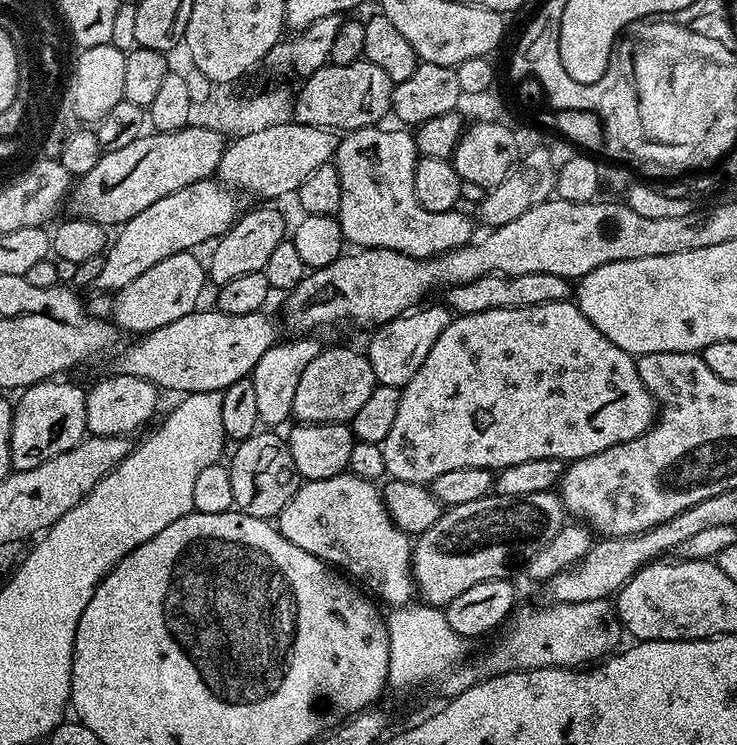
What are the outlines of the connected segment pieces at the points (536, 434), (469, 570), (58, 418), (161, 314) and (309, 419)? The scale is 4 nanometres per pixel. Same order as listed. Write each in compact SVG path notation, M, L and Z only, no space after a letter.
M567 299L542 306L482 310L482 314L457 315L453 318L450 326L442 330L438 342L434 342L430 354L426 354L426 362L422 362L418 374L414 374L414 378L410 378L410 382L404 385L394 427L390 434L386 434L380 449L382 458L386 458L386 473L391 479L428 486L434 478L438 478L438 474L446 474L446 470L462 470L462 466L499 470L518 466L518 462L530 462L530 458L558 458L565 462L581 460L590 454L610 450L610 446L638 439L652 427L657 415L656 399L650 394L642 378L638 378L636 357L614 346L614 342L610 342L610 338L606 338L606 334L602 334L602 330L598 330L598 326L594 326L590 318L586 318L586 314L582 314L580 307Z
M555 491L542 494L526 494L525 496L497 496L489 494L478 502L466 502L462 506L454 506L441 511L438 522L430 526L421 536L415 537L412 546L412 578L416 585L419 599L433 608L443 609L458 594L470 590L470 586L478 586L478 582L490 582L494 578L508 578L512 571L519 569L528 559L566 523L564 503Z
M53 378L43 380L41 384L31 384L19 393L20 401L15 401L12 409L12 429L10 430L10 458L15 471L34 470L34 466L42 466L42 462L50 462L58 454L78 446L85 439L86 426L86 398L87 391L76 384L67 384L67 379Z
M195 251L170 254L170 258L162 258L162 262L150 266L146 274L134 278L130 286L115 293L111 319L117 329L136 332L132 334L147 334L197 311L199 304L196 303L204 292L204 280L206 284L206 268L196 255Z
M325 347L302 370L298 390L294 394L293 417L302 424L342 424L350 422L366 398L375 390L376 375L363 351L355 352L352 348Z

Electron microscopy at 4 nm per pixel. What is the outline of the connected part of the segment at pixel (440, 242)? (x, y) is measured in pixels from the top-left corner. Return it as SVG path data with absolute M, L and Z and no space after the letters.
M384 127L357 128L355 132L347 133L336 145L334 163L342 182L342 206L338 219L345 241L360 250L389 248L415 260L429 260L431 256L439 256L451 248L463 248L473 239L471 218L463 216L460 210L431 212L421 206L414 195L414 170L418 159L415 135L408 130L391 132Z

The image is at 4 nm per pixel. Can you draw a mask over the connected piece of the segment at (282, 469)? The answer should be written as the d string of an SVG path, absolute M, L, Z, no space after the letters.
M260 430L255 436L239 441L235 445L232 464L227 465L235 511L267 521L279 517L286 502L294 498L302 483L294 466L294 458L290 458L287 439L272 432L275 431Z

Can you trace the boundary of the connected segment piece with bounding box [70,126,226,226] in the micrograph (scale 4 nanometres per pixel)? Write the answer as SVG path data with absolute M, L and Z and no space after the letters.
M189 126L176 132L153 131L130 142L130 146L122 146L122 150L104 152L98 166L75 181L70 193L73 213L105 226L125 224L158 198L166 198L166 194L174 194L190 182L209 179L219 169L226 147L223 138L214 129Z

